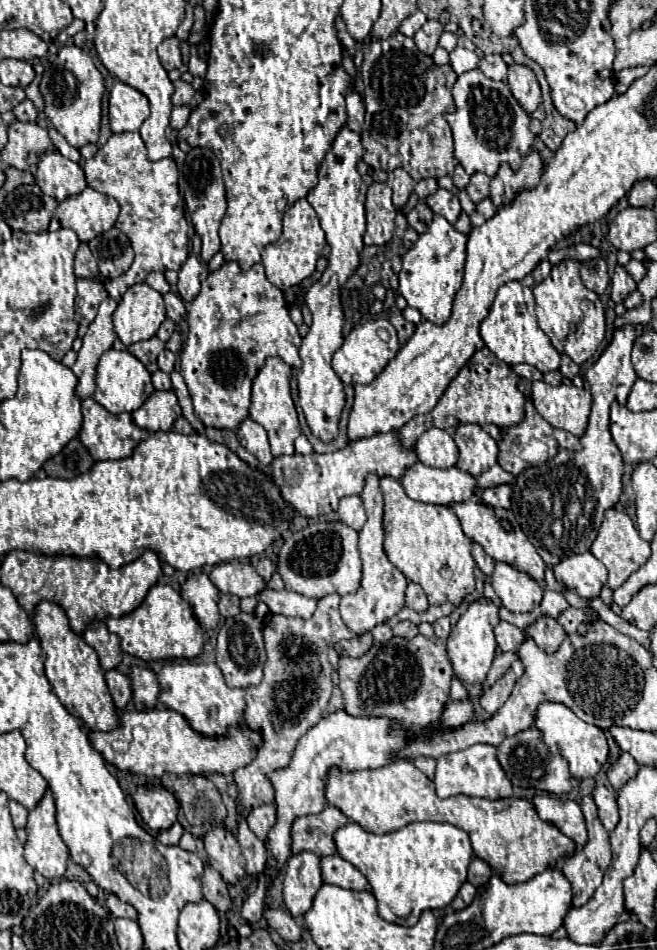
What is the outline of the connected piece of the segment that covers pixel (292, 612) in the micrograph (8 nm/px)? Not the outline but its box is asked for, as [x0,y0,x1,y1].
[259,589,317,619]

